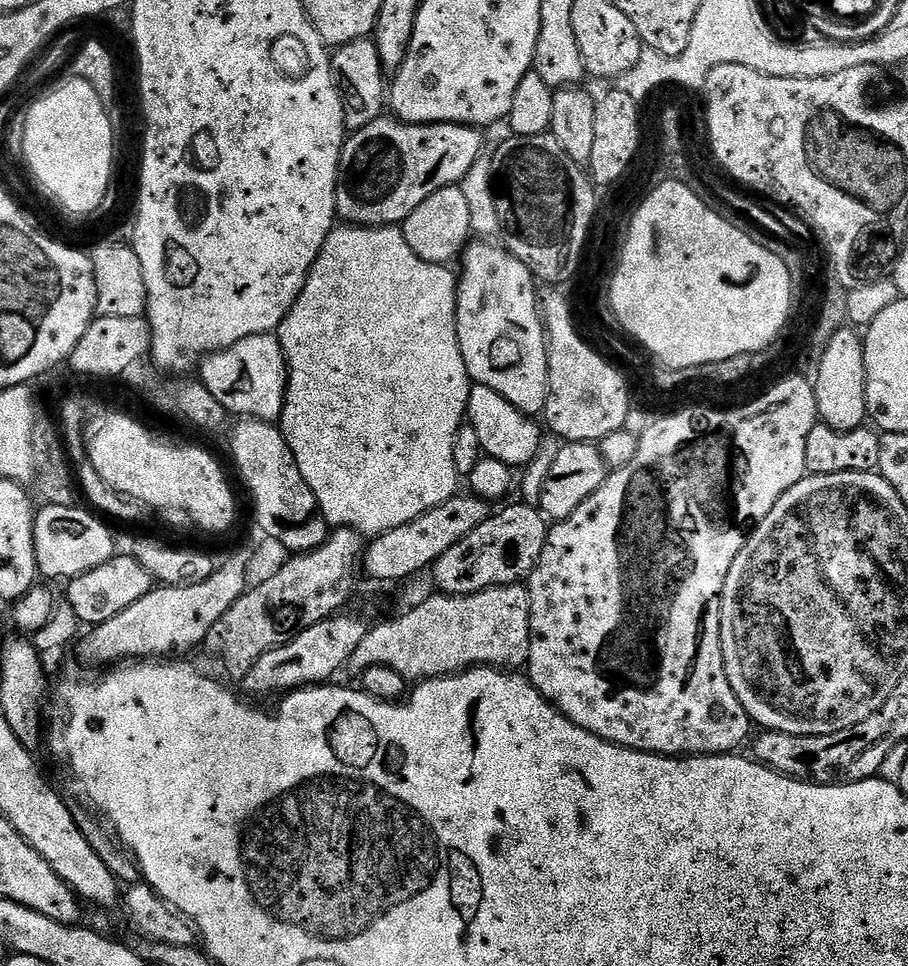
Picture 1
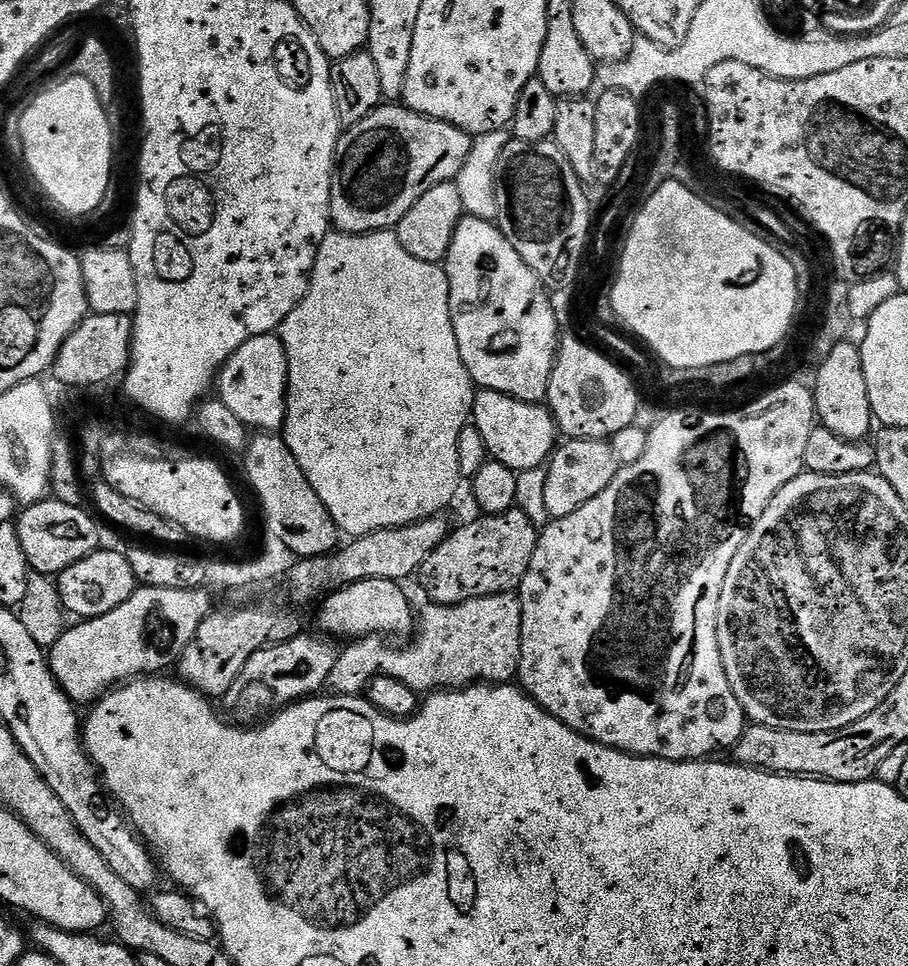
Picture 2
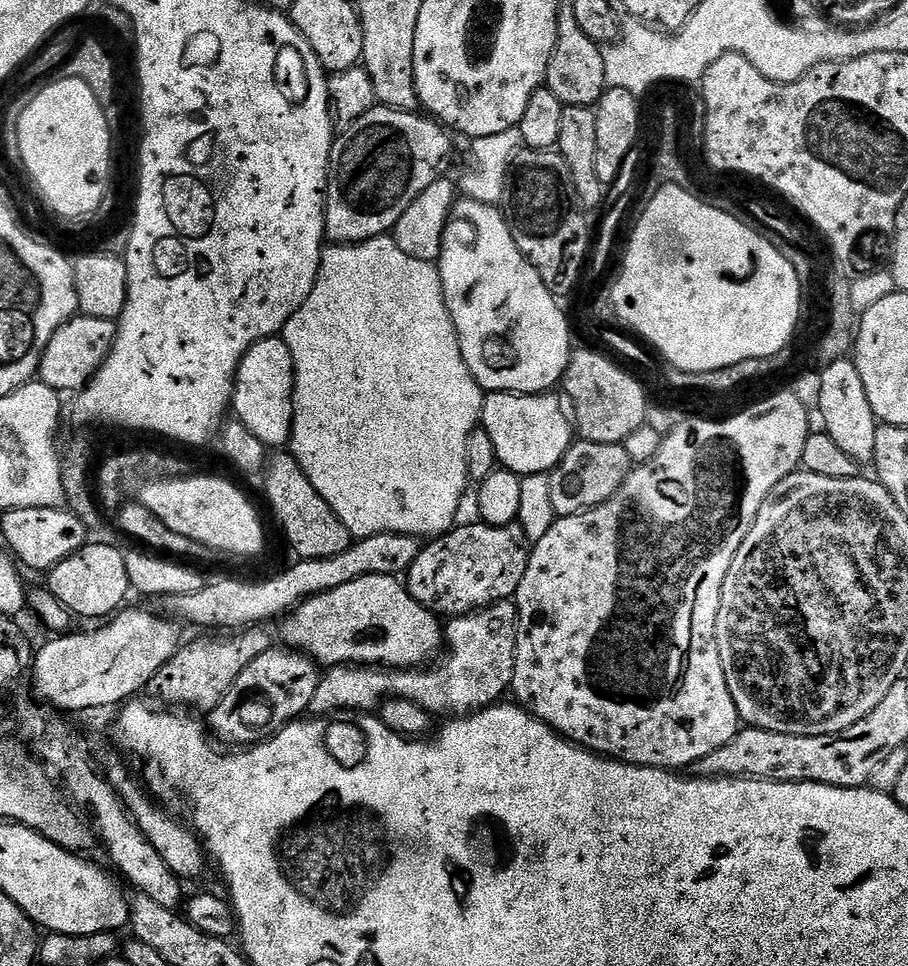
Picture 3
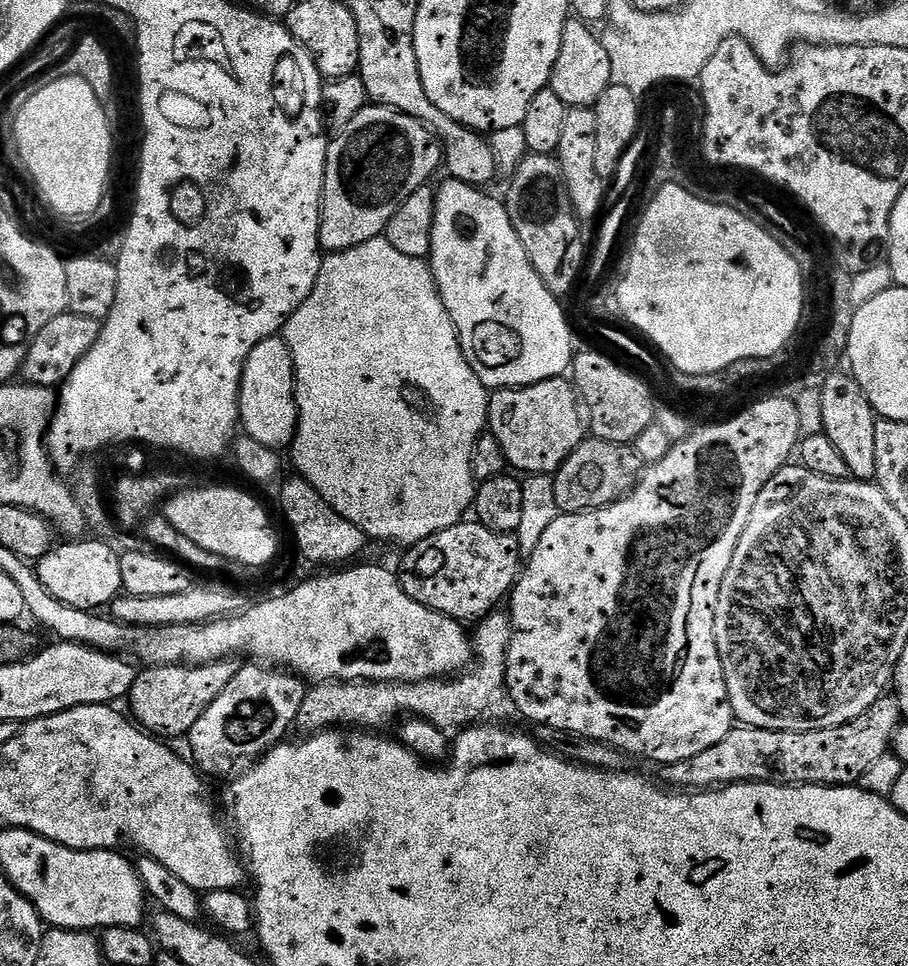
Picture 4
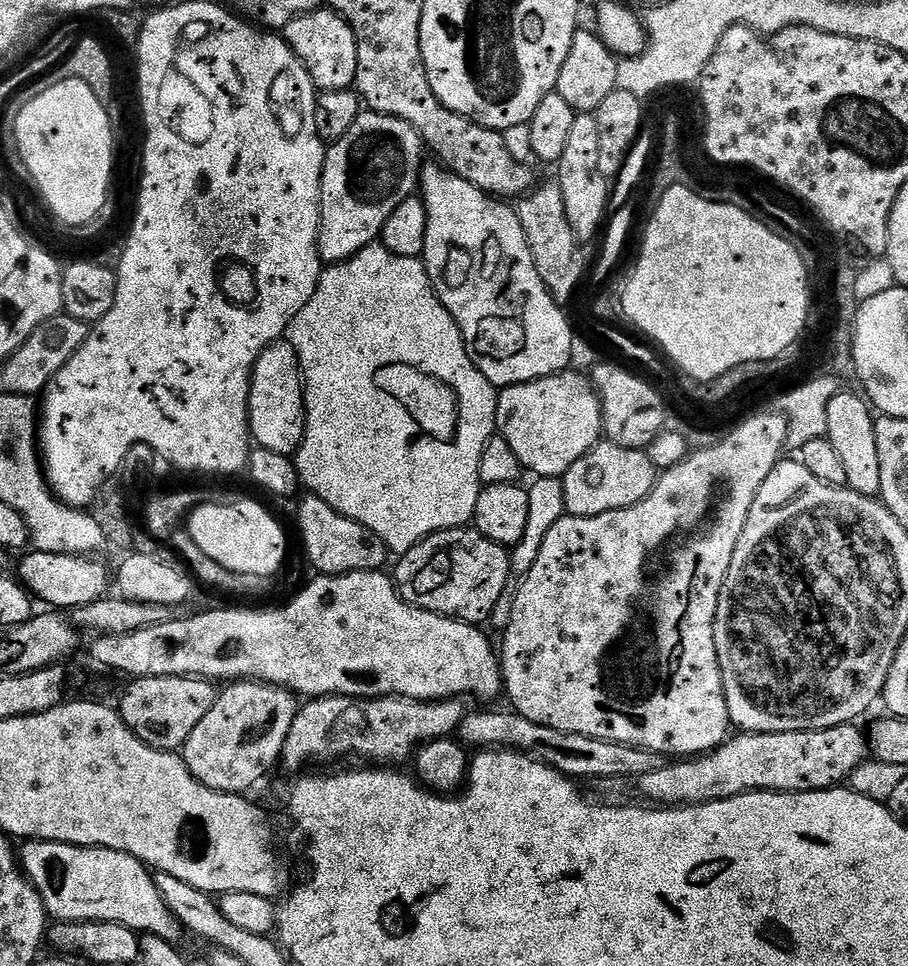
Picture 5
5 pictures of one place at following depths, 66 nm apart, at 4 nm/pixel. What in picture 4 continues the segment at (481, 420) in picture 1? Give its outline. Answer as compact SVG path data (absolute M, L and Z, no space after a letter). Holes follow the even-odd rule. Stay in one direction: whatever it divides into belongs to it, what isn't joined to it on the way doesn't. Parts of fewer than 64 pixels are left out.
M568 378L493 391L488 402L488 428L502 446L505 461L523 474L554 474L586 438L582 404Z

